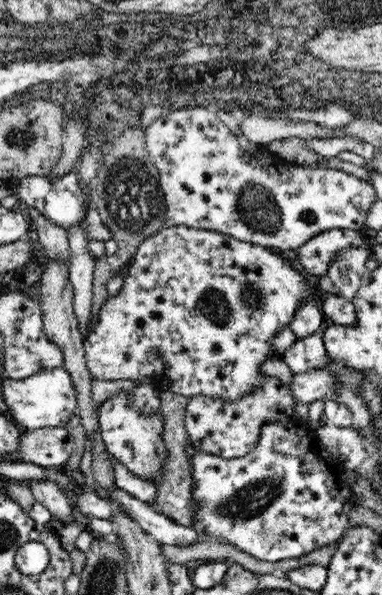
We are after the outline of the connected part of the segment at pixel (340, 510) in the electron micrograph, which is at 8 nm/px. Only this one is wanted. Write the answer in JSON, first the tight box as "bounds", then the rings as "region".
{"bounds":[187,421,357,563],"region":[[[273,421],[273,425],[265,423],[261,427],[261,441],[257,443],[257,449],[233,461],[201,451],[189,439],[187,455],[191,463],[193,499],[197,503],[195,531],[201,537],[211,537],[217,543],[233,545],[237,551],[269,563],[297,559],[345,537],[349,513],[357,505],[353,491],[345,483],[347,467],[327,451],[323,441],[317,437],[317,431],[311,429],[307,421],[289,421],[285,425],[277,425],[277,421]]]}

